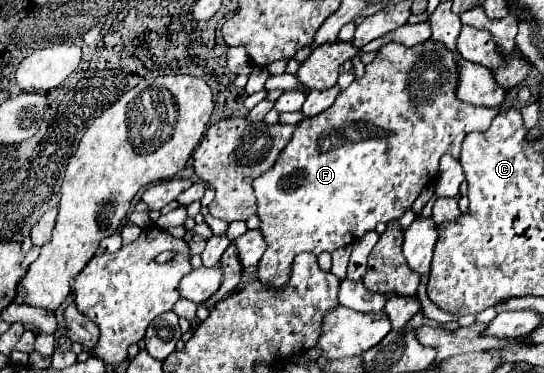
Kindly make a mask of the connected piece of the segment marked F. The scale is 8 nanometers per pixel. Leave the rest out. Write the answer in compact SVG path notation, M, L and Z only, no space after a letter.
M426 41L422 45L416 45L416 47L406 47L402 43L386 43L376 59L366 65L366 73L358 79L352 81L352 85L344 91L340 91L338 99L334 101L334 105L330 109L326 109L322 115L316 115L314 119L302 119L298 125L296 125L296 131L290 139L290 143L284 147L284 151L280 151L274 167L270 167L270 171L262 173L256 181L254 181L254 193L256 193L256 207L258 207L258 217L260 217L260 231L262 231L262 237L266 239L266 251L258 263L258 281L268 285L268 287L274 287L276 291L280 291L286 283L288 283L288 277L290 277L290 267L292 267L292 261L298 253L314 253L314 255L320 255L322 251L336 251L340 247L346 247L354 241L358 241L366 231L372 231L376 227L376 223L384 221L392 221L392 219L400 219L404 215L404 211L416 201L416 197L420 195L420 191L430 183L434 181L436 173L438 173L438 161L442 155L452 155L454 159L460 157L460 145L466 137L466 133L470 131L486 131L492 123L492 119L500 112L500 108L485 108L474 107L470 103L462 103L454 89L456 89L456 63L450 55L450 51L446 51L440 43L434 43L434 41Z

